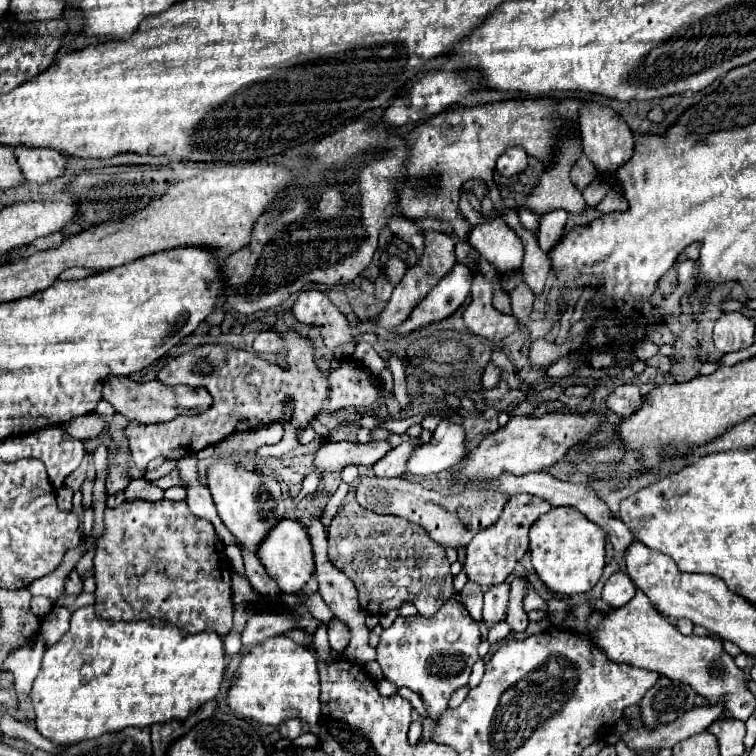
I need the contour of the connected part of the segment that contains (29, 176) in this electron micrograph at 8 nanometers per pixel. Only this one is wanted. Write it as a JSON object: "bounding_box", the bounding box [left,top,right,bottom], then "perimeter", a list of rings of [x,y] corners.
{"bounding_box":[12,144,66,184],"perimeter":[[[24,144],[12,146],[12,150],[16,154],[18,166],[20,166],[26,182],[42,184],[42,182],[48,182],[48,180],[60,176],[62,170],[64,170],[66,156],[56,152],[56,150],[50,150],[50,148],[28,148]]]}

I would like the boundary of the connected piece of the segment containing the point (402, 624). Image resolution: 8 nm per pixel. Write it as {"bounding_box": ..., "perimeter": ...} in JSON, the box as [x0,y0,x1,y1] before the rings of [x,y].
{"bounding_box":[376,600,478,722],"perimeter":[[[448,600],[448,604],[444,604],[444,608],[436,612],[436,616],[426,618],[416,614],[396,618],[394,624],[380,634],[376,662],[380,664],[382,674],[388,682],[414,690],[422,698],[428,716],[438,722],[448,710],[452,692],[468,684],[472,666],[478,660],[478,644],[478,622],[472,620],[468,610],[460,602]]]}

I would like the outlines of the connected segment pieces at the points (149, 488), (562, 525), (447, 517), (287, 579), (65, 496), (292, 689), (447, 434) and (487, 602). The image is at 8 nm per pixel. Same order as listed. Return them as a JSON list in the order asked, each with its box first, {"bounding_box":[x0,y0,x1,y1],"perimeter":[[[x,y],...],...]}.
[{"bounding_box":[124,478,162,502],"perimeter":[[[140,478],[140,480],[130,480],[128,488],[124,490],[126,500],[146,500],[146,502],[156,502],[162,498],[162,490],[156,488],[154,484],[150,484],[148,480]]]},{"bounding_box":[530,506,604,596],"perimeter":[[[572,506],[552,508],[530,528],[530,554],[540,580],[556,594],[572,596],[588,592],[600,578],[604,568],[604,530],[590,522]]]},{"bounding_box":[356,478,508,546],"perimeter":[[[360,478],[360,484],[356,486],[356,500],[362,508],[366,510],[374,510],[378,514],[396,514],[402,516],[406,520],[412,520],[416,524],[420,524],[422,528],[428,530],[428,534],[432,536],[432,540],[436,540],[442,546],[468,546],[468,542],[472,540],[472,536],[480,530],[486,528],[488,524],[494,524],[500,516],[502,506],[508,502],[508,496],[504,496],[502,492],[478,492],[478,490],[462,490],[458,494],[452,496],[442,496],[442,492],[436,490],[428,490],[418,482],[410,482],[406,478]]]},{"bounding_box":[258,520,316,594],"perimeter":[[[280,520],[280,524],[276,528],[272,528],[272,532],[268,534],[268,538],[264,538],[264,544],[260,546],[258,552],[260,562],[266,566],[268,574],[276,580],[278,588],[284,594],[296,594],[302,592],[304,584],[314,576],[316,572],[316,564],[314,564],[314,552],[312,552],[312,540],[308,530],[296,522],[296,520]]]},{"bounding_box":[58,486,72,512],"perimeter":[[[62,486],[58,490],[58,508],[64,512],[72,510],[72,490],[68,486]]]},{"bounding_box":[226,636,324,734],"perimeter":[[[278,636],[254,646],[244,654],[234,682],[226,698],[228,706],[244,716],[266,726],[278,726],[290,718],[302,718],[308,722],[314,734],[324,734],[320,728],[320,676],[312,650],[296,644],[288,636]]]},{"bounding_box":[406,416,466,480],"perimeter":[[[444,416],[430,442],[418,444],[414,448],[412,456],[406,462],[406,476],[420,480],[452,468],[466,452],[464,442],[464,428],[452,422],[450,416]]]},{"bounding_box":[484,584,510,628],"perimeter":[[[496,584],[484,594],[484,620],[488,628],[492,628],[496,622],[504,620],[506,616],[506,606],[508,606],[508,592],[510,584]]]}]

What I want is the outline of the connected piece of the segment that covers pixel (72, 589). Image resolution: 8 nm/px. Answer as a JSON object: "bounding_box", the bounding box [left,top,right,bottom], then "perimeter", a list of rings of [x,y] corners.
{"bounding_box":[64,570,82,594],"perimeter":[[[72,570],[72,572],[68,574],[68,578],[66,578],[64,592],[66,592],[66,594],[80,594],[80,592],[82,592],[82,580],[80,580],[80,576],[78,576],[74,570]]]}

